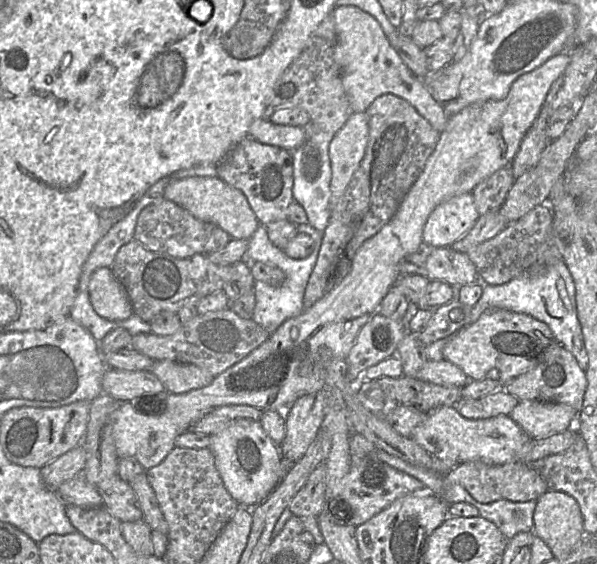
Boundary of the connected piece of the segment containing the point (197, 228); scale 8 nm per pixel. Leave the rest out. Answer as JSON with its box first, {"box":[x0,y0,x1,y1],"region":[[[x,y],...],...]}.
{"box":[134,199,232,258],"region":[[[167,199],[146,206],[138,218],[134,240],[147,249],[175,258],[209,254],[225,247],[232,238],[219,226],[194,217],[182,206]]]}

